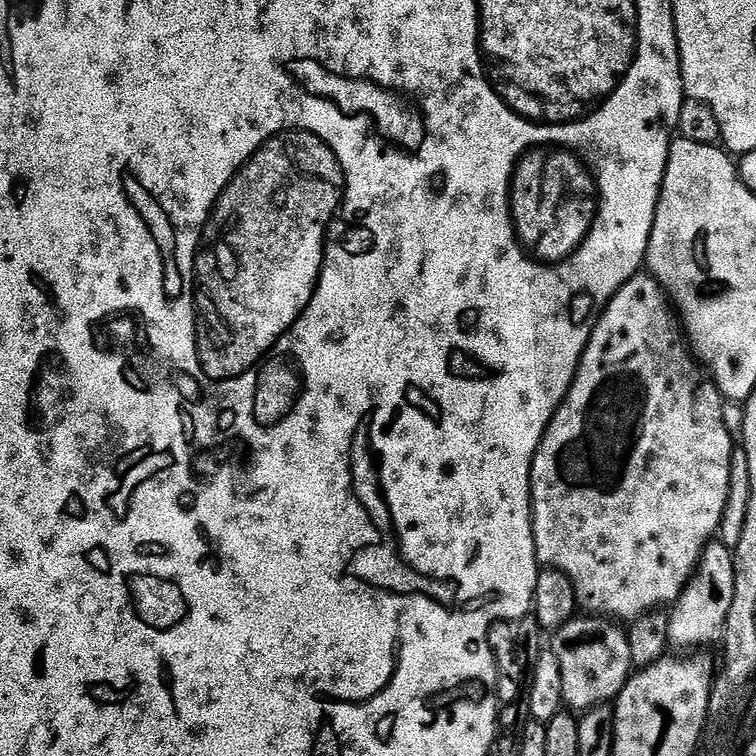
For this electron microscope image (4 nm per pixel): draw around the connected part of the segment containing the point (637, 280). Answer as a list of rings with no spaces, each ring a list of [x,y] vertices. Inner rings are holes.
[[[644,274],[633,276],[615,292],[599,316],[591,325],[588,345],[580,356],[580,365],[576,368],[576,375],[572,378],[572,385],[568,387],[564,403],[557,408],[552,423],[544,429],[544,438],[536,449],[536,455],[532,457],[532,533],[537,561],[544,568],[554,568],[561,572],[571,582],[577,605],[585,613],[597,618],[607,618],[612,622],[631,622],[638,616],[651,613],[651,608],[663,609],[671,605],[680,595],[680,589],[687,584],[702,549],[715,537],[712,535],[719,528],[721,531],[722,517],[729,500],[728,451],[732,444],[734,448],[734,440],[728,437],[728,428],[720,417],[720,408],[712,401],[713,389],[700,381],[701,373],[682,339],[669,297],[655,279]]]

